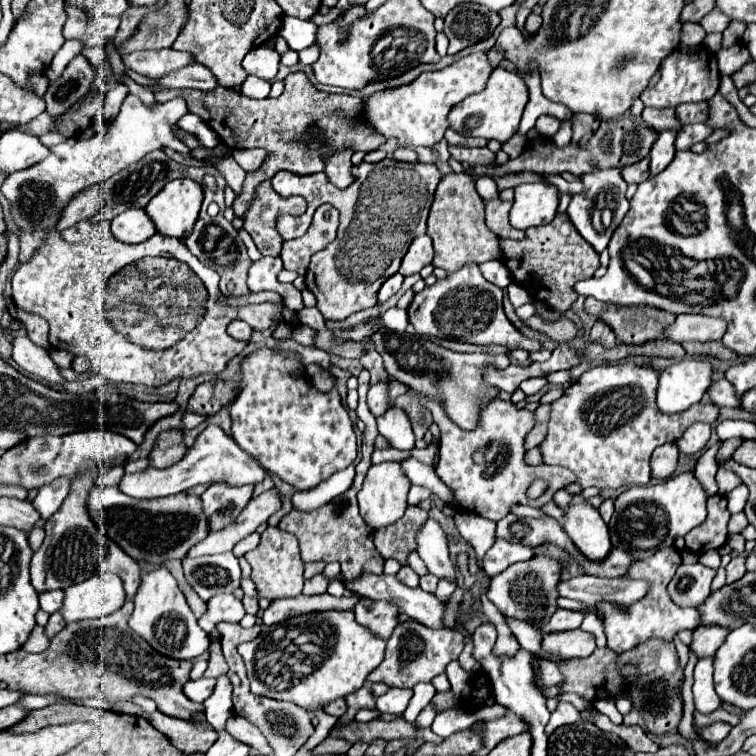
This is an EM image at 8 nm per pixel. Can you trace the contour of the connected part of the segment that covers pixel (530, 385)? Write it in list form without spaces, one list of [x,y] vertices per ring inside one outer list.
[[[530,378],[521,382],[519,388],[523,390],[526,396],[530,396],[541,390],[546,383],[548,382],[545,378]]]

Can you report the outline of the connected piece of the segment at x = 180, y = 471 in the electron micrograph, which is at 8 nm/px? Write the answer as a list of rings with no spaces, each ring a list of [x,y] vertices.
[[[209,424],[195,440],[191,448],[187,448],[183,460],[179,464],[173,464],[169,468],[157,470],[147,468],[147,472],[141,474],[125,474],[119,490],[133,496],[133,498],[159,498],[159,496],[171,496],[179,494],[187,488],[193,488],[197,484],[231,484],[231,486],[243,486],[243,484],[259,484],[267,472],[261,468],[259,462],[255,462],[247,452],[243,452],[235,440],[223,432],[219,426]]]

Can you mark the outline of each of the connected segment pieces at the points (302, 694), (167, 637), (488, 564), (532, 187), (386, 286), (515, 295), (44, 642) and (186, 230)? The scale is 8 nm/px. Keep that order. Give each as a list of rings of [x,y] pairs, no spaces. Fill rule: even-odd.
[[[331,610],[303,614],[281,624],[263,626],[255,640],[239,644],[237,650],[247,666],[251,692],[293,702],[315,714],[317,726],[309,744],[309,748],[313,748],[327,738],[338,720],[325,713],[323,706],[331,700],[349,696],[365,684],[367,674],[383,662],[385,642],[359,626],[351,610]]]
[[[167,568],[141,574],[141,586],[135,594],[135,610],[129,618],[129,626],[157,652],[177,660],[191,660],[209,648],[209,636],[199,628],[195,614],[191,612],[183,592],[177,586],[177,580]]]
[[[497,540],[483,558],[483,570],[487,576],[497,576],[507,570],[513,562],[529,560],[533,556],[533,548],[523,544],[511,544],[507,540]]]
[[[521,184],[515,188],[515,204],[511,208],[511,226],[527,230],[547,224],[557,214],[557,186],[551,184]]]
[[[399,272],[391,276],[391,280],[385,280],[383,286],[379,288],[379,302],[385,302],[389,296],[393,296],[401,288],[401,284],[403,284],[403,274]]]
[[[509,284],[509,300],[511,300],[511,304],[515,306],[515,308],[519,308],[521,304],[527,304],[527,302],[531,302],[533,298],[531,298],[531,294],[523,288],[523,286],[519,286],[519,284]]]
[[[35,626],[31,630],[31,636],[27,638],[27,642],[23,644],[23,650],[27,650],[27,652],[43,652],[47,646],[49,646],[49,640],[43,634],[43,628]]]
[[[179,178],[167,182],[165,188],[145,206],[145,212],[159,234],[185,240],[199,218],[201,202],[201,186],[191,178]]]

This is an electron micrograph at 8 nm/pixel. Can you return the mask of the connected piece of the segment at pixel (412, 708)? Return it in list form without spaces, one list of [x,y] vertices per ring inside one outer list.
[[[417,684],[415,688],[413,688],[413,698],[411,698],[411,702],[409,702],[409,706],[407,706],[407,712],[403,714],[403,718],[407,720],[407,722],[413,722],[415,718],[417,718],[417,714],[431,702],[431,698],[435,696],[435,686],[433,684]]]

